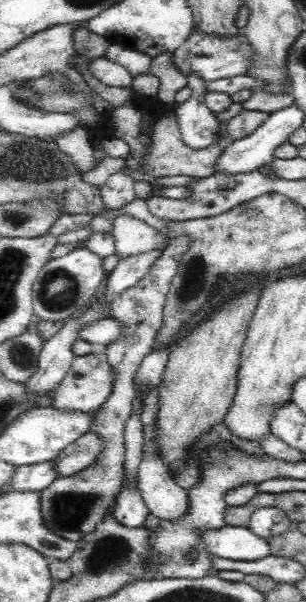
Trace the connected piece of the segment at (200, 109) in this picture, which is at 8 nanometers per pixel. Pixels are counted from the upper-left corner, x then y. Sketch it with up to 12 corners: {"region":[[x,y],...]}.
{"region":[[192,72],[192,96],[171,110],[183,142],[199,150],[219,140],[219,123],[204,102],[206,80]]}

